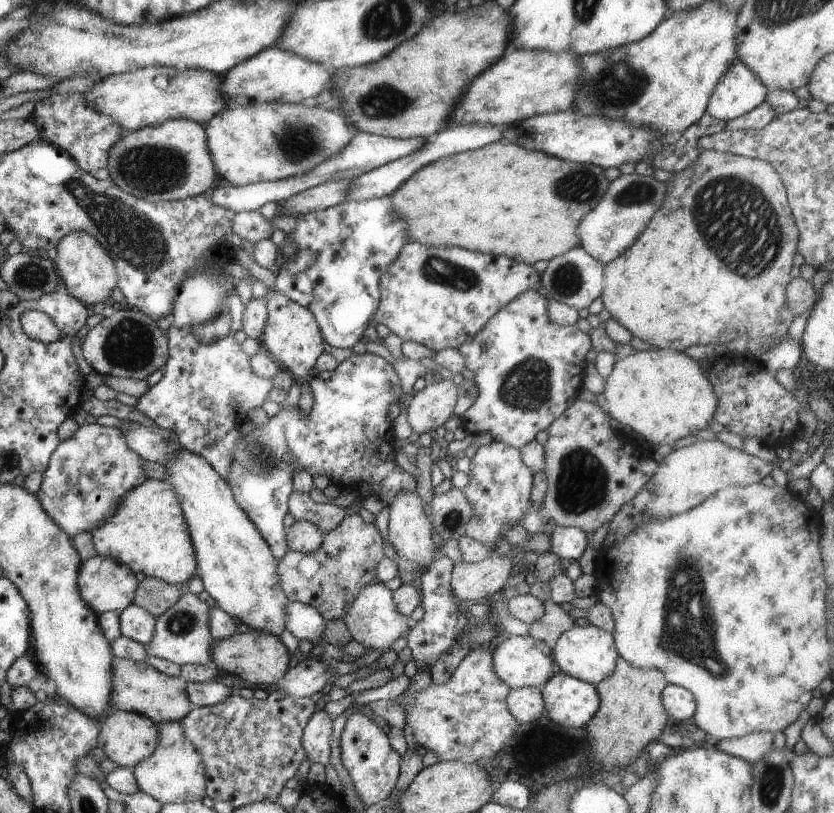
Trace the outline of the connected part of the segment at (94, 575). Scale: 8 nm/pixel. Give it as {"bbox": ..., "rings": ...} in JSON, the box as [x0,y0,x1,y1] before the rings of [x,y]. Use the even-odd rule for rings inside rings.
{"bbox":[78,555,138,614],"rings":[[[95,555],[81,565],[78,574],[78,589],[82,599],[98,614],[105,611],[125,610],[133,603],[138,588],[135,573],[129,567],[118,563],[114,559]]]}

